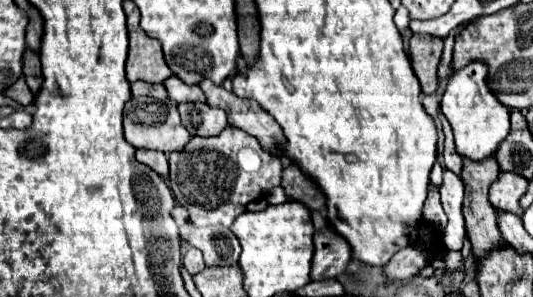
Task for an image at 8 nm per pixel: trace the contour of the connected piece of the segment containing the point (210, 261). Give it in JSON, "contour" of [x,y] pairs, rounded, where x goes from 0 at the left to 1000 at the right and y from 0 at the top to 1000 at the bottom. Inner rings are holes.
{"contour":[[[351,747],[340,768],[340,801],[381,848],[388,896],[445,896],[452,828],[430,768],[370,768]]]}

